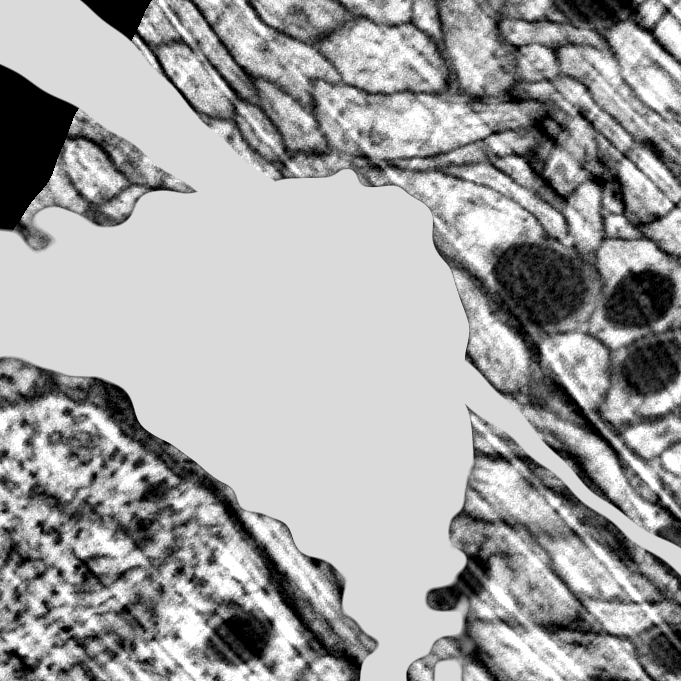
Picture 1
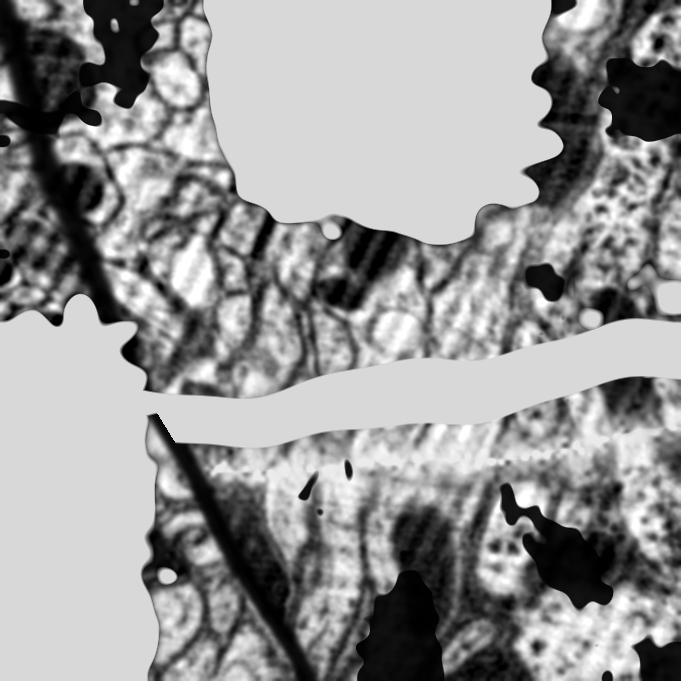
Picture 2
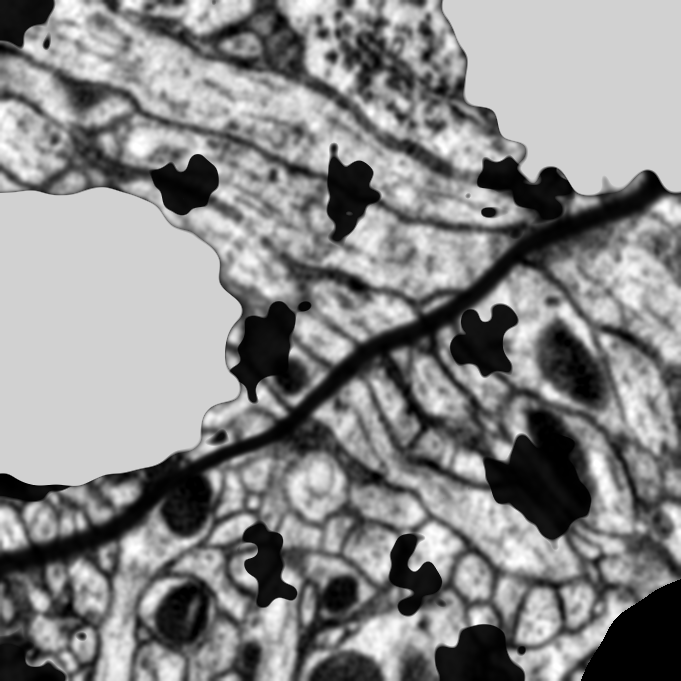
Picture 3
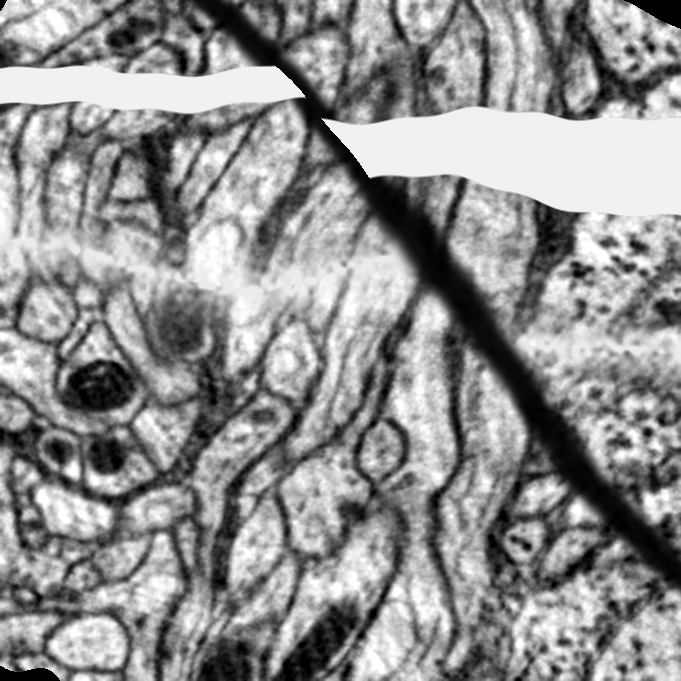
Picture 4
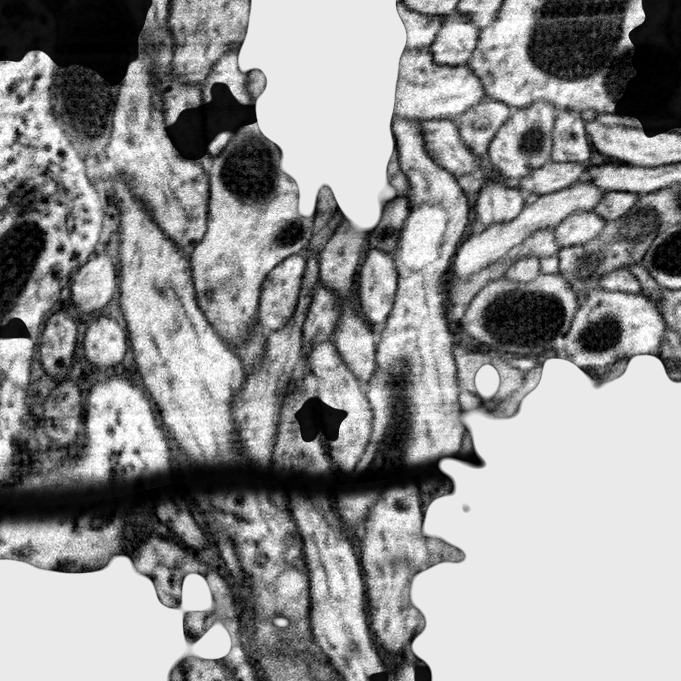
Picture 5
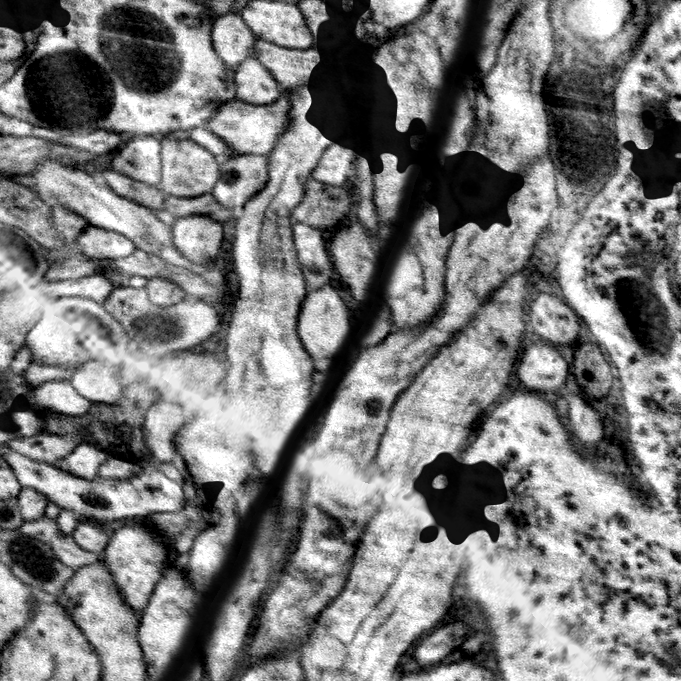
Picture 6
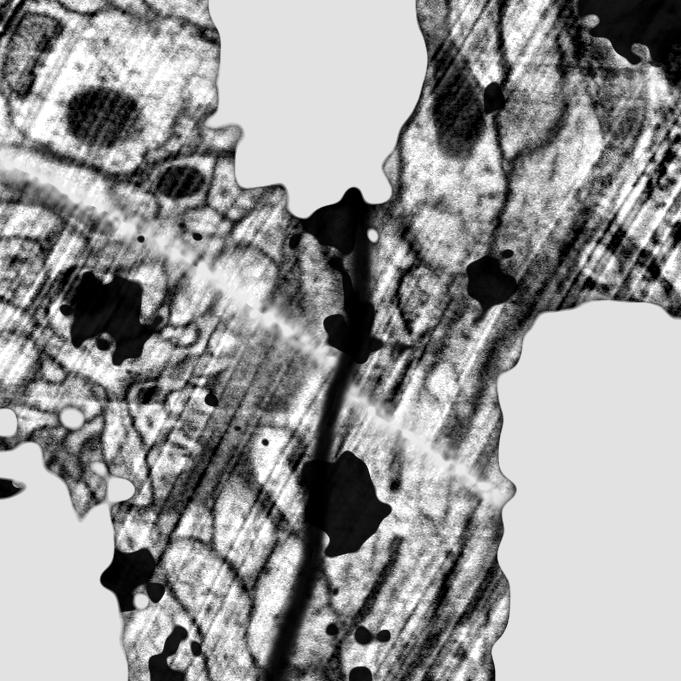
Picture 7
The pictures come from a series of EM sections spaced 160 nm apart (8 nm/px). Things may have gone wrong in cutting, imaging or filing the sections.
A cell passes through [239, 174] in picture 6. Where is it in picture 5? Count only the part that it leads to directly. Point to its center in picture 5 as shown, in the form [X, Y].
[442, 139]

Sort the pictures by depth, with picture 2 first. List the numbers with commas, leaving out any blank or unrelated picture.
2, 5, 6, 3, 7, 4, 1

